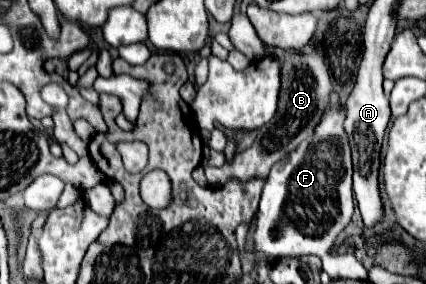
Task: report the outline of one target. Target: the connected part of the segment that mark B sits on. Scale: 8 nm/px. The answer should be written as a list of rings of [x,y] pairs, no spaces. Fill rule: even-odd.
[[[269,48],[269,54],[283,62],[283,84],[281,84],[281,98],[279,98],[279,110],[277,118],[273,122],[267,122],[255,138],[255,144],[243,152],[237,152],[231,162],[227,162],[221,168],[207,166],[205,176],[211,186],[223,186],[229,180],[247,182],[253,178],[267,178],[271,166],[285,158],[299,142],[309,138],[317,126],[317,120],[321,120],[321,114],[325,112],[325,102],[331,102],[333,88],[329,80],[329,70],[323,62],[323,58],[313,50],[305,48],[305,54],[297,50],[273,50]]]

